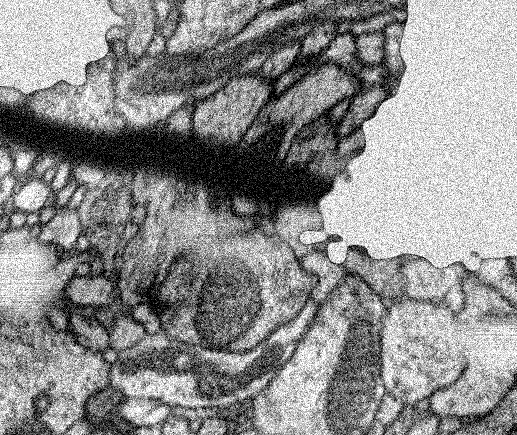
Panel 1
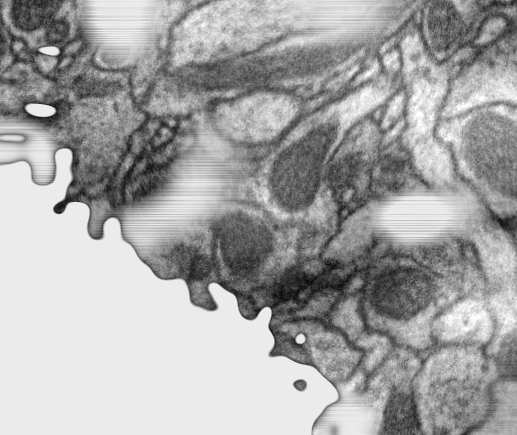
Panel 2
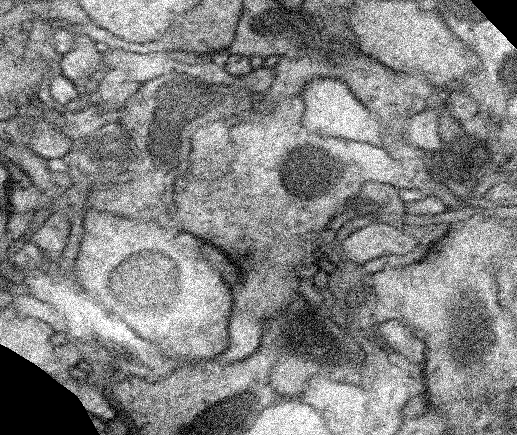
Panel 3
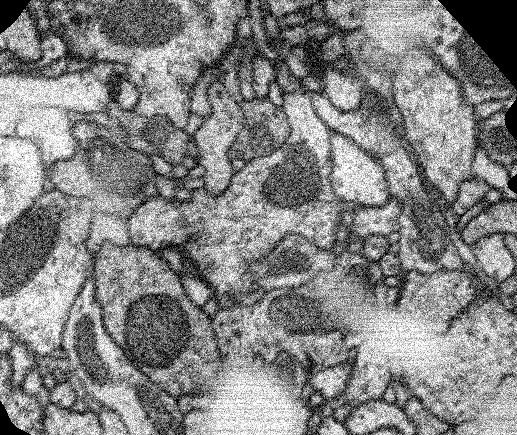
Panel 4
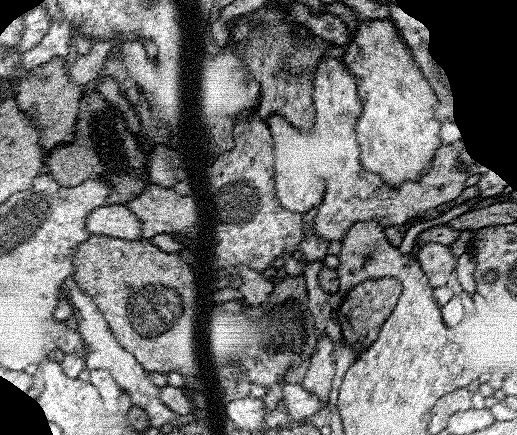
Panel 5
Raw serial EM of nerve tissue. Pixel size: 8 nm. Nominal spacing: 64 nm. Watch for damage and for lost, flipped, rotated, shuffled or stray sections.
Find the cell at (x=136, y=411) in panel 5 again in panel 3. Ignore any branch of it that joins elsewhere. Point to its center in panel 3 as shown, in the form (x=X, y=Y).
(x=9, y=272)

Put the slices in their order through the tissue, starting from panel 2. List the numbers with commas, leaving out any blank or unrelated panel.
2, 1, 4, 3, 5

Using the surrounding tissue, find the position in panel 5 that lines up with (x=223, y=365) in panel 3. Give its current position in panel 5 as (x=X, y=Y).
(x=78, y=231)

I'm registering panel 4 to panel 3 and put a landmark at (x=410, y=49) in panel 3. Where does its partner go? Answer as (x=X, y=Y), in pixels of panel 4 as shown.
(x=425, y=110)

